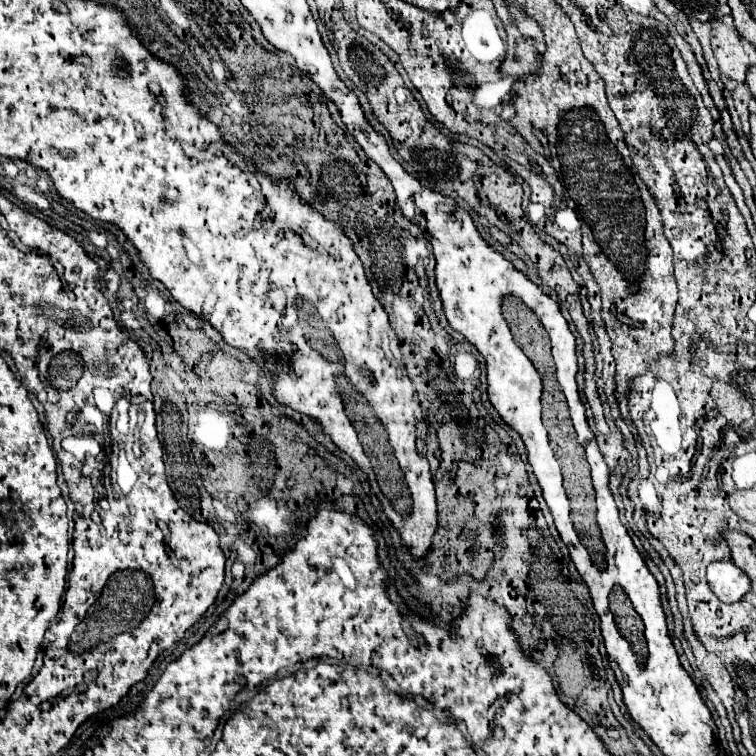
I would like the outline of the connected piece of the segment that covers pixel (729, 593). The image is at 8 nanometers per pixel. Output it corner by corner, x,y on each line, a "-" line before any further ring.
716,561
708,565
708,585
722,603
740,601
750,591
750,579
732,561

